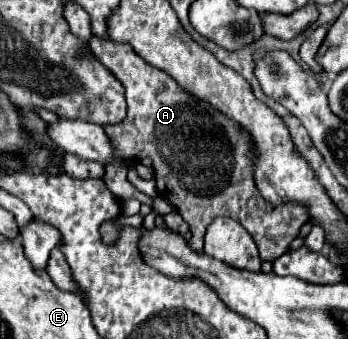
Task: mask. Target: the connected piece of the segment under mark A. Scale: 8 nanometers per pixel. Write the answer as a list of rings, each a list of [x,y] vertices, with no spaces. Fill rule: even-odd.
[[[92,34],[88,48],[126,88],[126,102],[128,102],[126,118],[120,124],[102,126],[106,136],[110,138],[110,142],[114,146],[114,156],[116,158],[120,158],[120,156],[122,158],[152,158],[156,190],[190,224],[192,248],[196,248],[196,252],[202,252],[206,228],[212,224],[214,218],[226,216],[226,218],[240,222],[250,232],[250,236],[254,238],[254,242],[260,250],[260,260],[274,262],[278,256],[288,252],[290,242],[300,234],[300,228],[310,220],[310,214],[308,214],[308,208],[304,204],[288,202],[288,204],[272,206],[270,202],[266,202],[262,198],[262,194],[254,182],[256,150],[252,146],[250,134],[244,132],[240,128],[240,124],[230,120],[226,114],[216,110],[206,100],[200,102],[200,98],[186,92],[172,76],[168,76],[166,72],[144,62],[134,52],[132,46]]]

